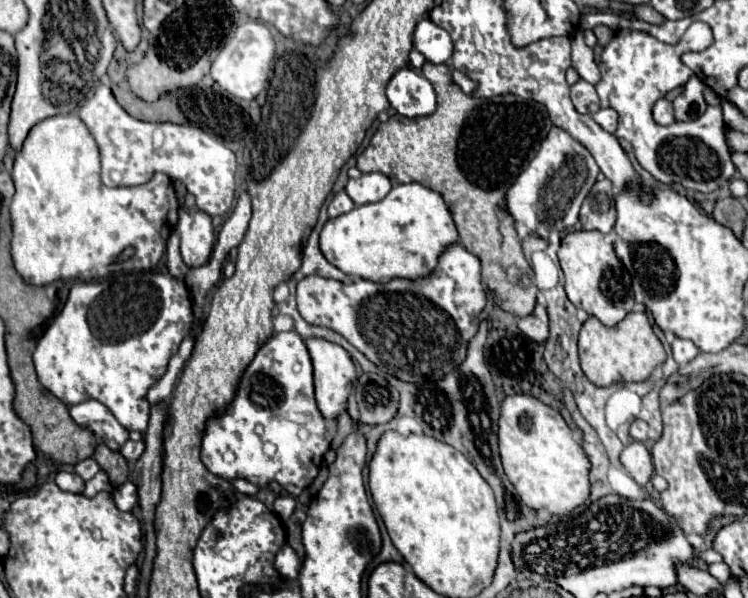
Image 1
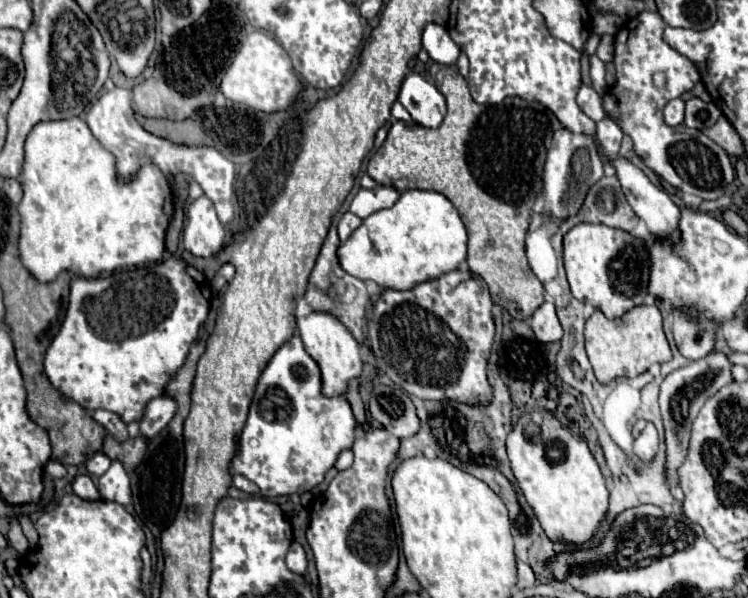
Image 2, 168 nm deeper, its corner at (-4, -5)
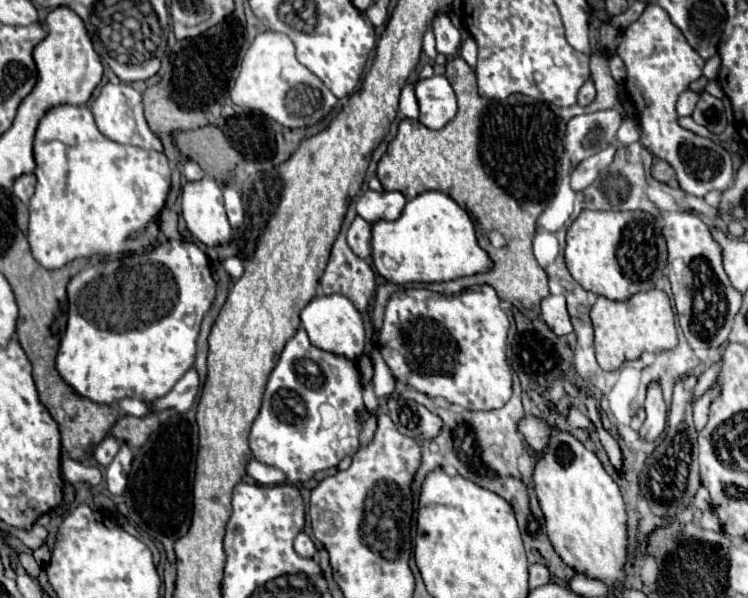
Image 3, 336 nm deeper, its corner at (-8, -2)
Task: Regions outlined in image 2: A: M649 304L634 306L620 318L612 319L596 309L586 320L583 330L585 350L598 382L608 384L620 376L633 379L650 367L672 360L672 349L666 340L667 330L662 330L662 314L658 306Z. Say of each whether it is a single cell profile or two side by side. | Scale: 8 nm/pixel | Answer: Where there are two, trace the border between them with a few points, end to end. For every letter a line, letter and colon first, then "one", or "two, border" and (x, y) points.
A: one

